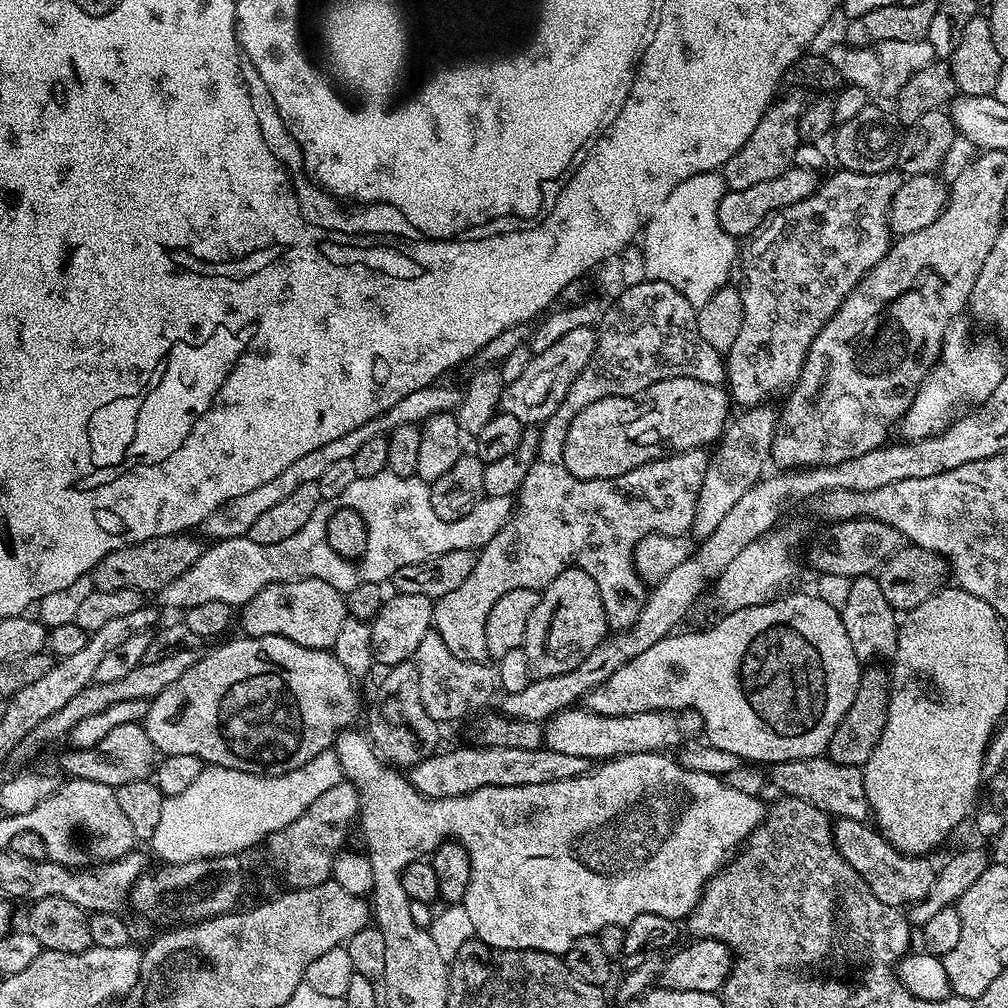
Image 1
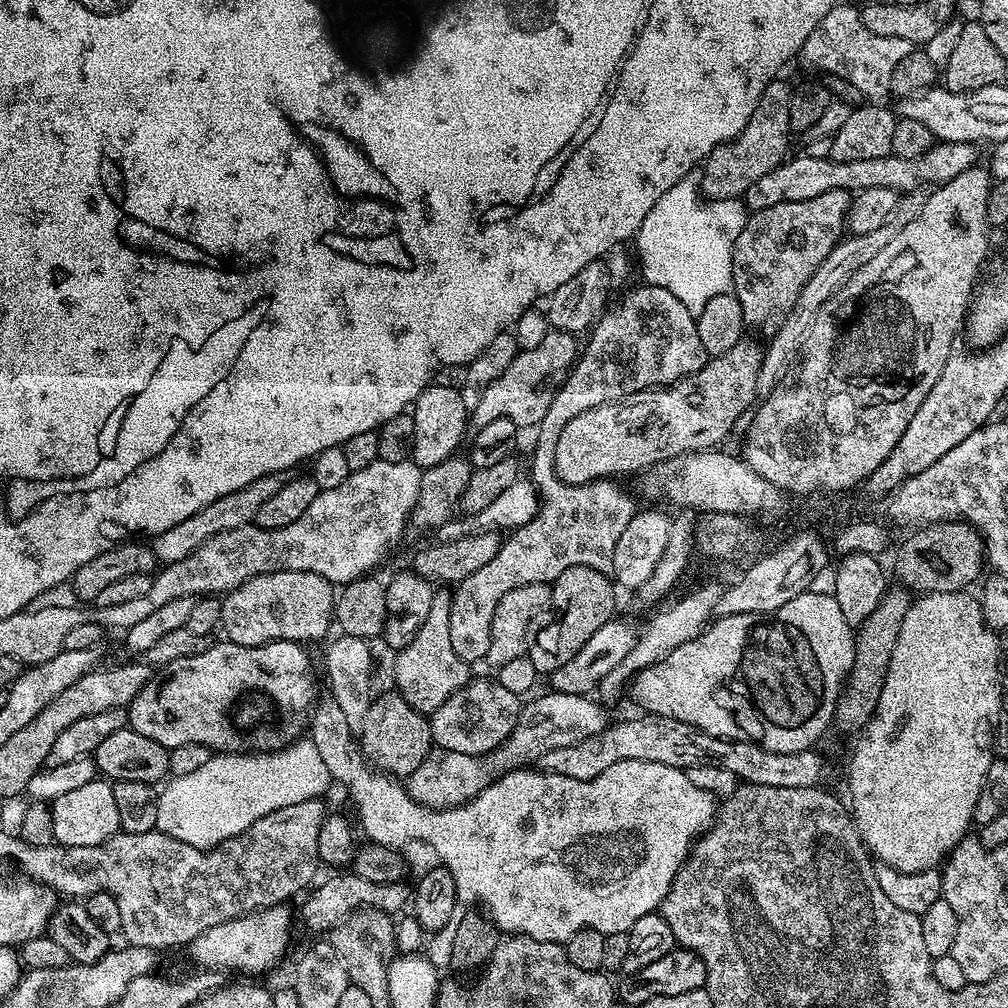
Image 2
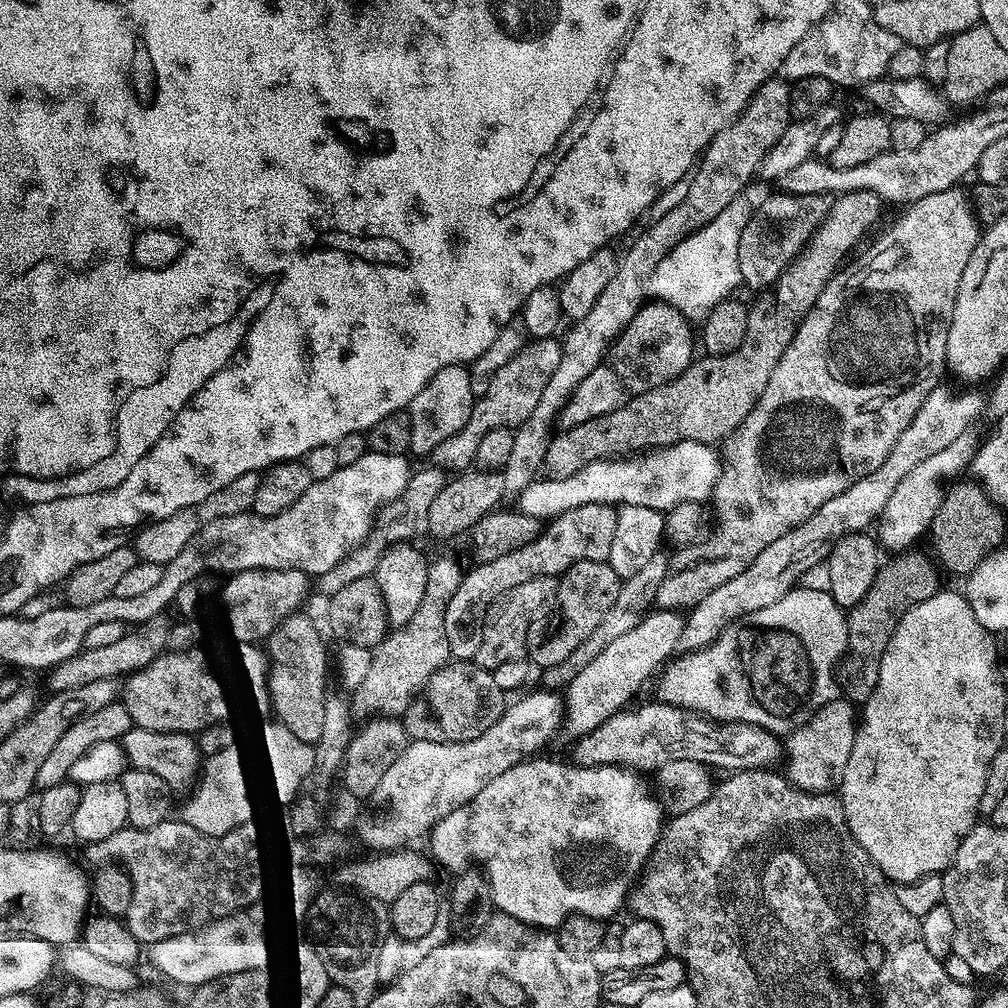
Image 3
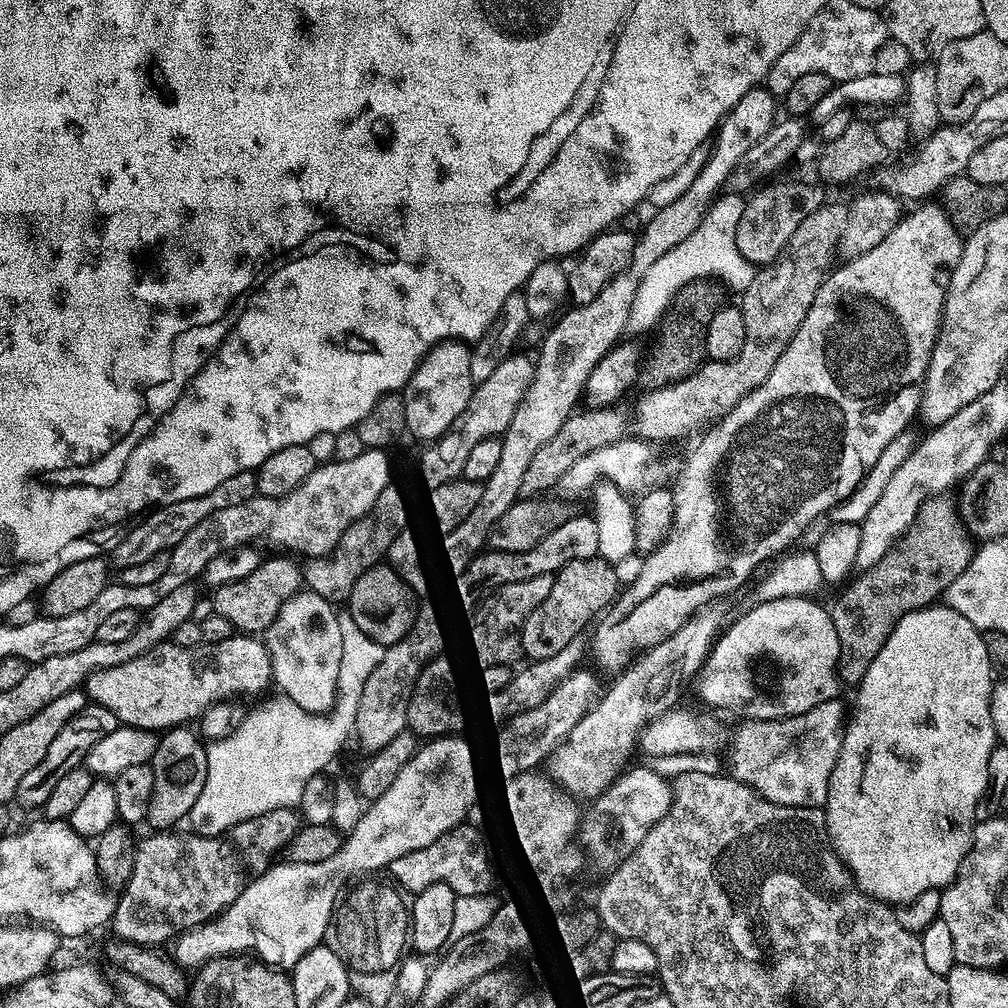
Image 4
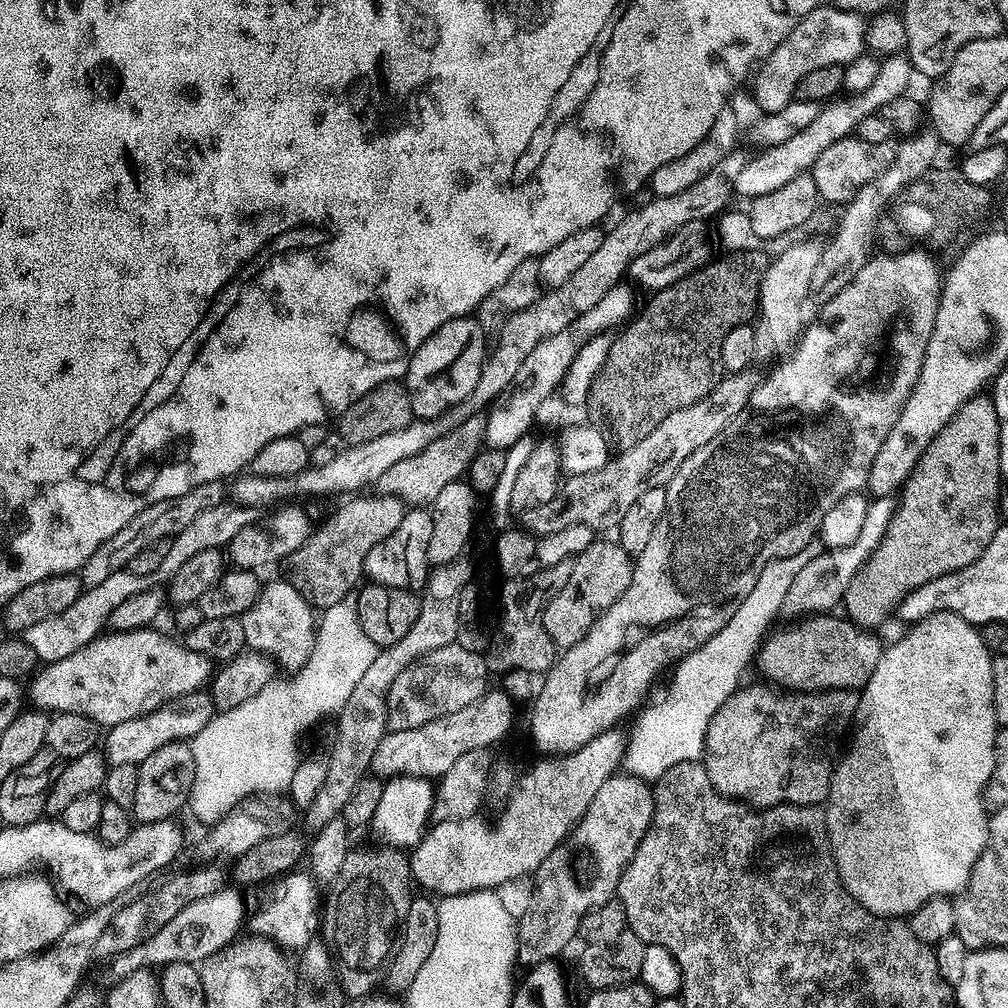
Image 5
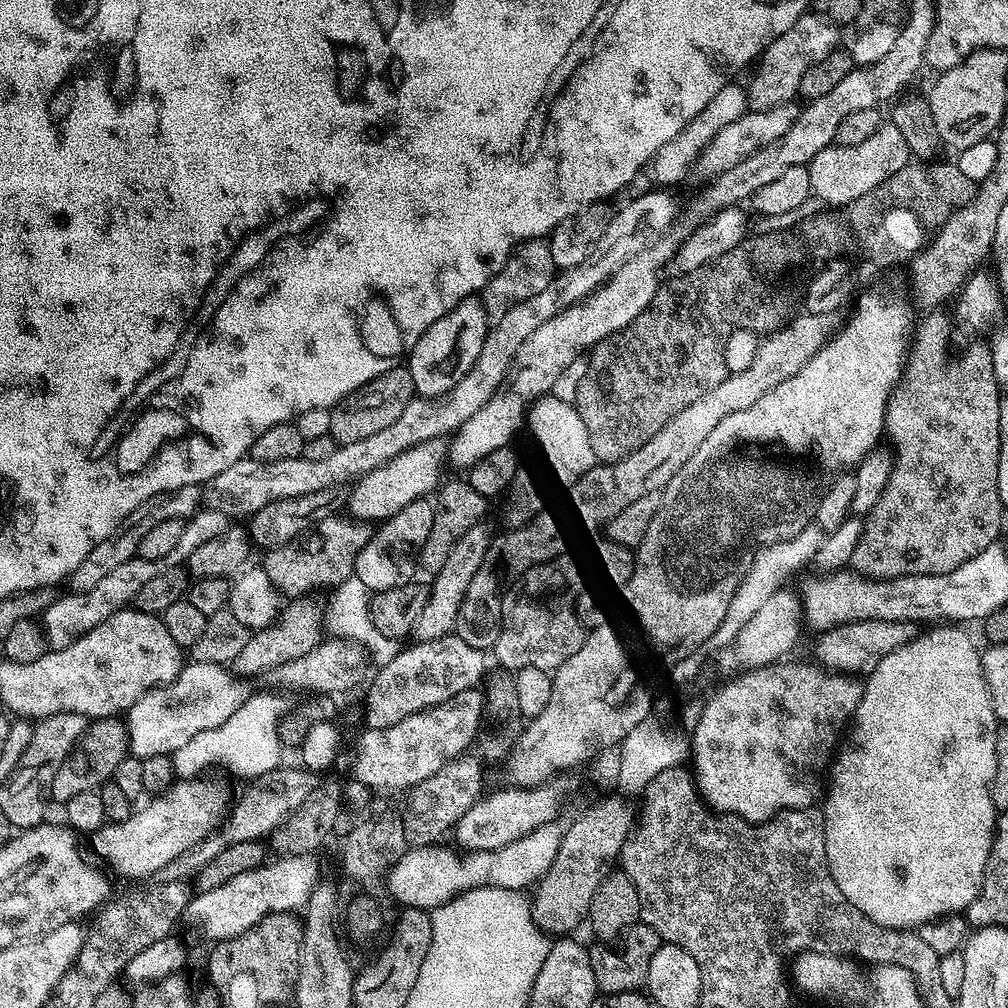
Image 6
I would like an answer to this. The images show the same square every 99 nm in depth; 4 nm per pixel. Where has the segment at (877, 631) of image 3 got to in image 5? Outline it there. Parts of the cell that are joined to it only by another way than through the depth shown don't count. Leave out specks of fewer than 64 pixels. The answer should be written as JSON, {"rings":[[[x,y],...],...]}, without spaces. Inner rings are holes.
{"rings":[[[987,395],[975,396],[957,410],[956,416],[930,442],[920,463],[915,468],[912,489],[908,497],[897,507],[890,526],[874,552],[854,574],[842,601],[847,619],[861,630],[875,630],[888,620],[888,615],[899,609],[906,597],[920,586],[939,576],[970,566],[990,546],[1002,517],[998,511],[998,499],[1002,491],[1000,475],[1000,423],[996,408]]]}

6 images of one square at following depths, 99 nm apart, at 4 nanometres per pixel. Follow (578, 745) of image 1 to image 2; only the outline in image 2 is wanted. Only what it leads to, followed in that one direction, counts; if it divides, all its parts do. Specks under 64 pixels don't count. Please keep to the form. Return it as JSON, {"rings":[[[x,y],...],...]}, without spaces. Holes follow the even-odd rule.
{"rings":[[[551,690],[545,692],[545,696],[540,696],[537,700],[529,699],[521,707],[516,729],[492,752],[487,752],[484,756],[471,756],[443,750],[429,751],[420,765],[407,773],[408,793],[427,807],[453,808],[455,804],[473,800],[487,784],[505,772],[531,765],[539,761],[542,754],[558,750],[558,746],[574,746],[574,742],[582,742],[582,738],[590,738],[590,734],[598,734],[608,727],[610,717],[599,708],[601,705],[595,699],[592,701],[588,696],[562,694]]]}

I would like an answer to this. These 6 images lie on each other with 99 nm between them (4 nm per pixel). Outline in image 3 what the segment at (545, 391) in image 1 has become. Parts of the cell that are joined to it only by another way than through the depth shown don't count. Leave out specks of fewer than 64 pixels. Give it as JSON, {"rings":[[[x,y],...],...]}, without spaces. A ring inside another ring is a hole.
{"rings":[[[536,338],[525,343],[524,349],[514,354],[514,358],[510,358],[510,362],[506,362],[506,366],[502,366],[502,370],[498,370],[498,374],[492,376],[487,390],[472,405],[472,413],[466,426],[462,426],[462,430],[458,430],[454,438],[442,442],[442,446],[436,448],[434,459],[437,461],[435,460],[435,463],[445,469],[471,469],[476,463],[478,446],[490,430],[495,428],[515,430],[520,424],[526,422],[533,413],[542,390],[546,387],[546,382],[550,381],[554,370],[558,367],[560,345],[561,341],[556,338]]]}

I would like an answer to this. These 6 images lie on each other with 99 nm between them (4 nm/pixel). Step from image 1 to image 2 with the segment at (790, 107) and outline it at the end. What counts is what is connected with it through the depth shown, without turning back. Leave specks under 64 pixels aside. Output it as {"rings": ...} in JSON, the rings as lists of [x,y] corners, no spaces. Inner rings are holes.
{"rings":[[[777,78],[762,90],[762,98],[758,98],[758,106],[754,106],[754,114],[750,122],[730,142],[720,144],[708,156],[702,165],[704,173],[700,176],[699,191],[705,197],[714,200],[734,200],[743,197],[762,178],[762,174],[770,174],[779,164],[783,164],[788,152],[788,136],[793,135],[790,126],[790,98],[793,85],[787,84],[784,78]]]}

